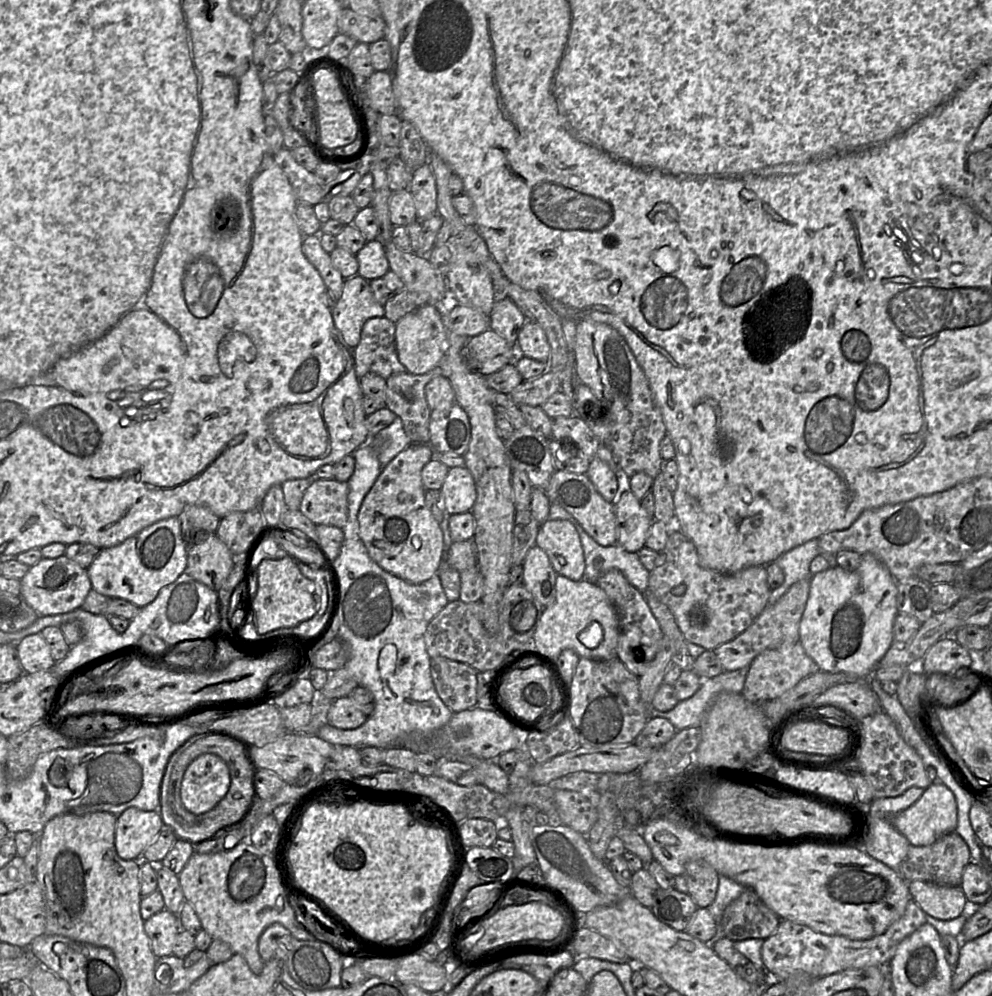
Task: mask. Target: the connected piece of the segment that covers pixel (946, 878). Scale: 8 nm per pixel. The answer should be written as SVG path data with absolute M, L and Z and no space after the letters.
M956 832L945 835L928 846L910 844L906 857L900 864L899 874L907 881L924 881L944 886L959 886L965 866L971 861L964 839Z

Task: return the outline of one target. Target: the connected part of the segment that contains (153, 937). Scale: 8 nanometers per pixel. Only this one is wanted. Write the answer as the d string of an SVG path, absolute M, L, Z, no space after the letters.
M164 909L146 920L144 929L157 958L173 955L173 946L180 931L176 914Z

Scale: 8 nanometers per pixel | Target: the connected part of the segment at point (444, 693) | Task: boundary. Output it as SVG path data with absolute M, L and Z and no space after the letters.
M435 657L430 660L430 670L438 696L453 713L479 705L478 671L474 668L444 657Z

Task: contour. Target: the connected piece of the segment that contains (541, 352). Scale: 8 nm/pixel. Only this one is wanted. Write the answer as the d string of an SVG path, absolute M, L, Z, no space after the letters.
M530 320L525 322L518 334L516 351L517 356L549 362L550 345L540 325Z

